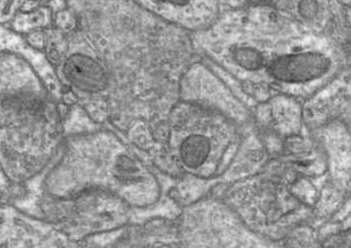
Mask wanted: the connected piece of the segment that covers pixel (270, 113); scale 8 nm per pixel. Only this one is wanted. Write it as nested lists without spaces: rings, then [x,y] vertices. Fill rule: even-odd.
[[[275,93],[266,103],[258,103],[253,117],[261,132],[271,130],[283,139],[299,135],[308,137],[309,129],[302,121],[302,101]]]

